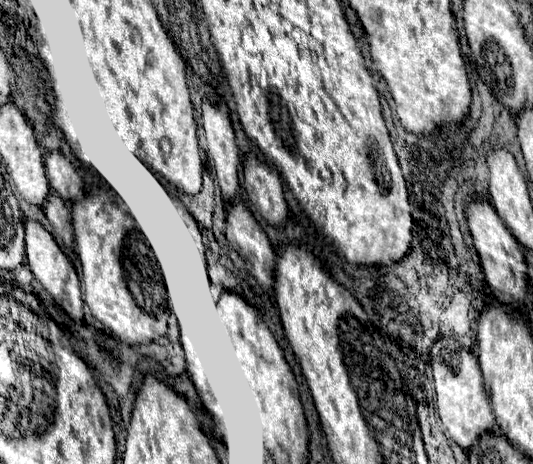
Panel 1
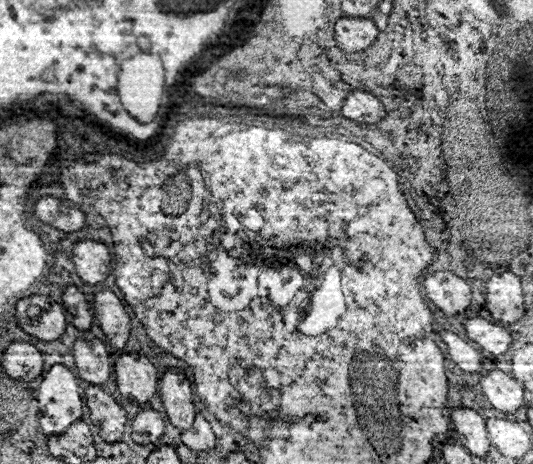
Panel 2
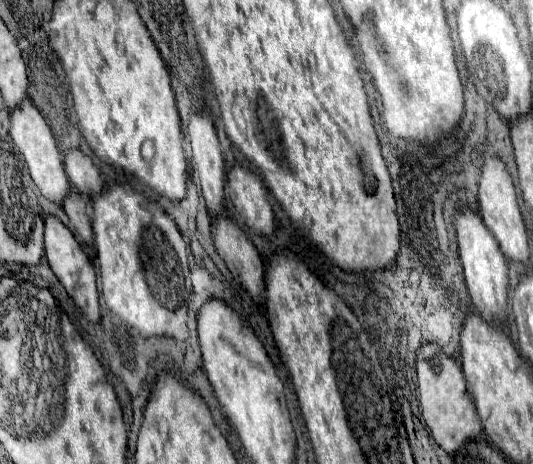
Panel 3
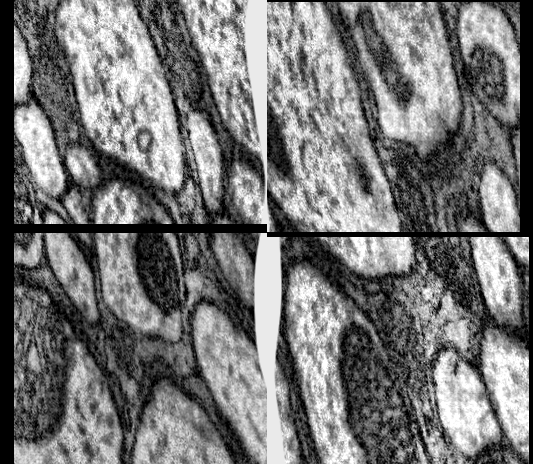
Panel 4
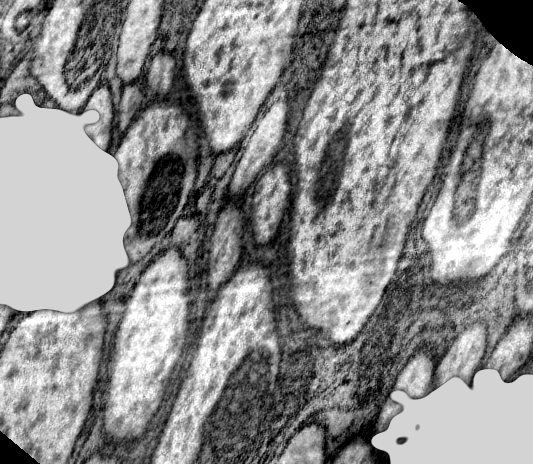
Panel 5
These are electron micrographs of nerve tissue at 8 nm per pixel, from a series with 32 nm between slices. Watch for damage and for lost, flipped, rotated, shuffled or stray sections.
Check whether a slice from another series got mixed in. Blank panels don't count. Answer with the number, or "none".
2

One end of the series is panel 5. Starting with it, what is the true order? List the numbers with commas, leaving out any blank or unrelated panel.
5, 4, 3, 1

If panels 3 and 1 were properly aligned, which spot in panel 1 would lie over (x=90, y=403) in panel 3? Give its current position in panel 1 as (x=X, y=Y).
(x=79, y=407)

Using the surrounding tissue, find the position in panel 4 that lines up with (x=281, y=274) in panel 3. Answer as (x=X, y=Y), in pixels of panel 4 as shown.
(x=298, y=278)

